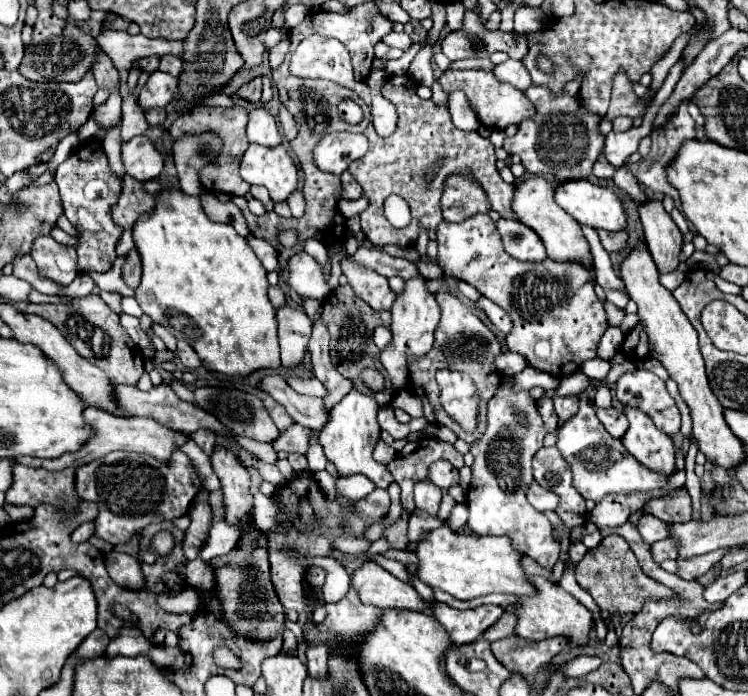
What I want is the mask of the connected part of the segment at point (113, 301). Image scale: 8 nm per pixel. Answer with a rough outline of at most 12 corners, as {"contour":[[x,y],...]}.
{"contour":[[100,293],[116,315],[122,315],[118,293]]}

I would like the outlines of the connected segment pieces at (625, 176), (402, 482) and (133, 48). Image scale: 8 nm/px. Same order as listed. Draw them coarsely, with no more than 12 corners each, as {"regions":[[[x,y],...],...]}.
{"regions":[[[626,165],[616,169],[614,183],[634,197],[638,205],[646,201],[642,187]],[[428,437],[406,445],[388,469],[402,489],[402,507],[414,511],[412,487],[438,459],[456,469],[462,455]],[[102,31],[98,45],[120,69],[150,55],[178,55],[182,41],[160,41],[126,31]]]}

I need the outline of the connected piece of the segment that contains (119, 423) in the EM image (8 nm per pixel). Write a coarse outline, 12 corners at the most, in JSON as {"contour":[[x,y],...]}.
{"contour":[[84,409],[96,437],[80,453],[22,465],[60,471],[112,451],[148,453],[168,463],[188,441],[148,417]]}

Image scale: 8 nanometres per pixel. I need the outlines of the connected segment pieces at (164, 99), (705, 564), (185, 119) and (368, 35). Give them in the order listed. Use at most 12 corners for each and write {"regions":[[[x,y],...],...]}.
{"regions":[[[154,71],[140,91],[140,107],[166,107],[176,77]],[[726,549],[678,557],[676,575],[700,579],[726,555]],[[196,107],[170,127],[174,141],[216,133],[218,157],[198,177],[210,193],[246,195],[244,107]],[[376,3],[346,15],[314,13],[290,31],[292,47],[308,35],[346,45],[356,81],[372,69],[374,45],[392,30]]]}

